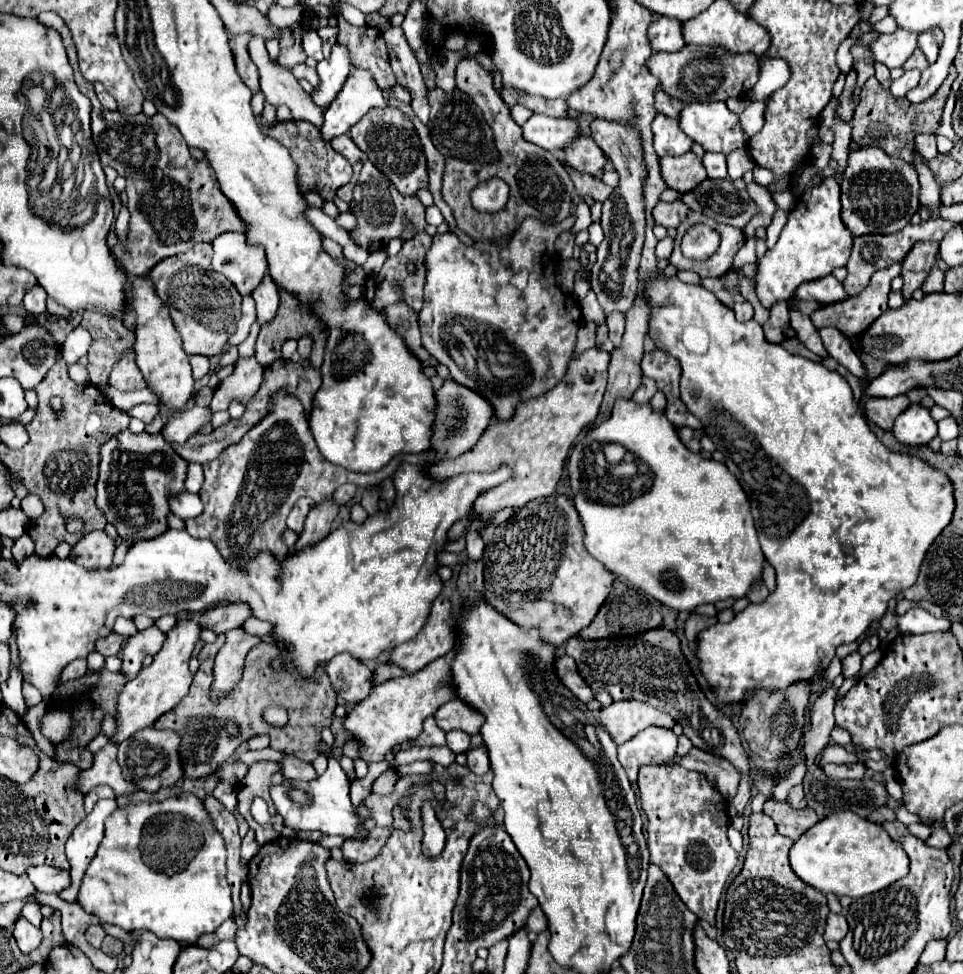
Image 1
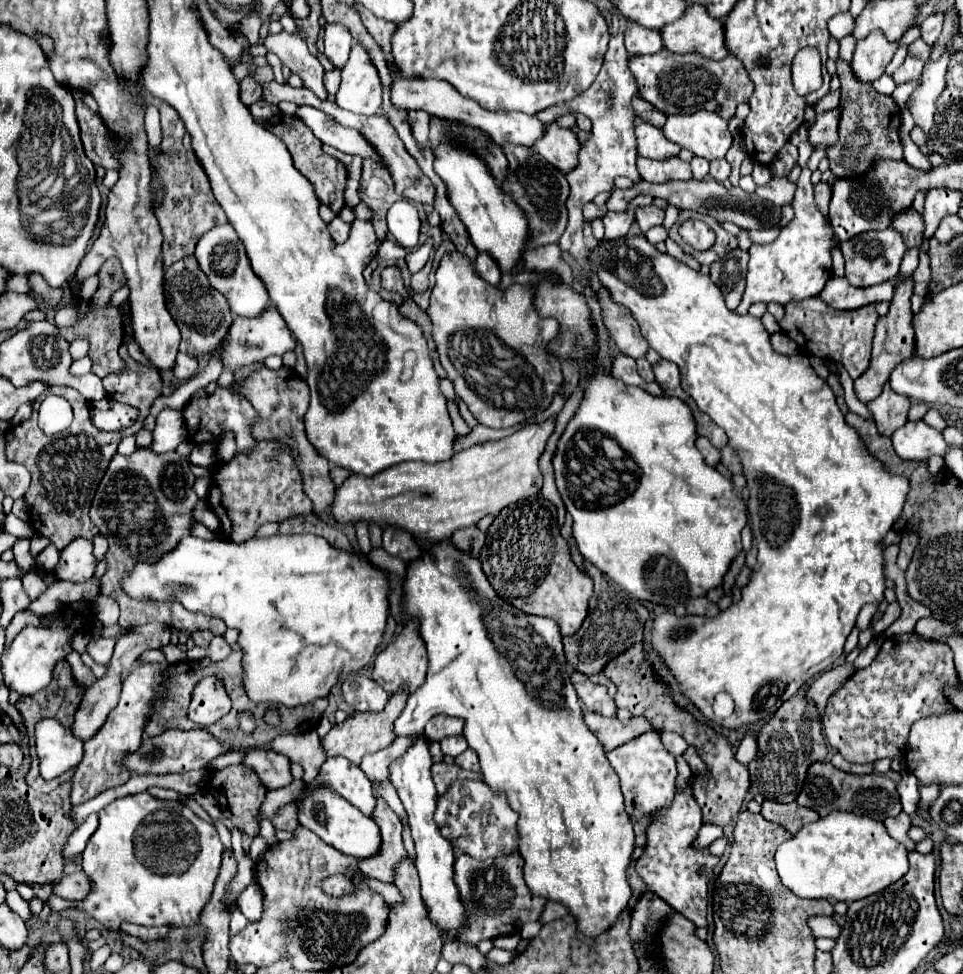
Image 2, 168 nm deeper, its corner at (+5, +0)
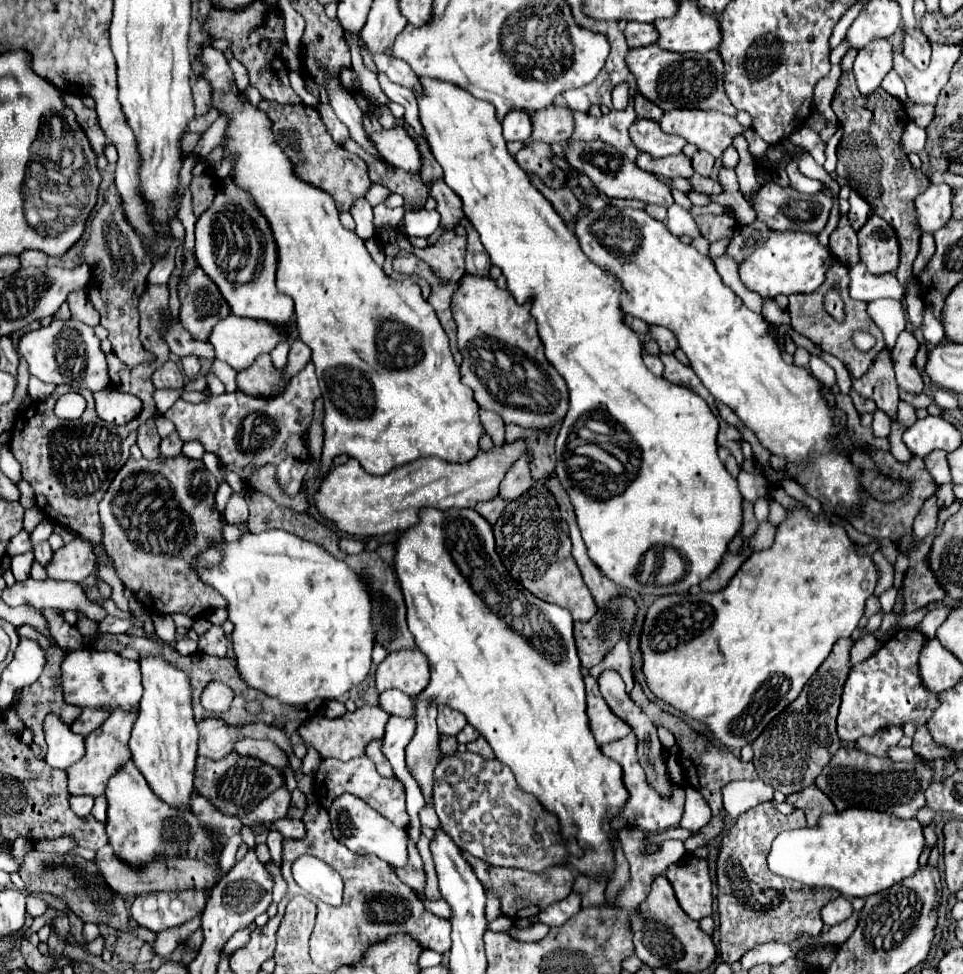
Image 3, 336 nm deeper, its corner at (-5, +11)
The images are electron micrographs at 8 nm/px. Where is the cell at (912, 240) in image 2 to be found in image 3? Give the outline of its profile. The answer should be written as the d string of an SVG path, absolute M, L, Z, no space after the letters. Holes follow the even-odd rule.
M853 73L841 75L837 95L833 99L833 113L837 115L843 137L837 147L837 177L849 181L849 185L869 201L875 215L883 217L897 229L897 239L901 245L901 261L895 271L903 287L913 279L913 261L919 253L921 229L915 219L915 197L929 187L929 179L921 169L913 169L907 155L901 151L901 135L909 123L901 101L891 97L887 91L877 89L869 97L861 95Z

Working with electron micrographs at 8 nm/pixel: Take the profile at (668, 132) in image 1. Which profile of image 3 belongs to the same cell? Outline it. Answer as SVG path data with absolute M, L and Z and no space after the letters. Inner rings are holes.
M637 119L631 127L629 127L629 137L633 141L633 145L643 151L649 153L651 157L667 157L667 155L677 155L681 153L683 145L687 143L685 139L677 137L677 135L667 135L659 129L659 125L655 121L649 119Z

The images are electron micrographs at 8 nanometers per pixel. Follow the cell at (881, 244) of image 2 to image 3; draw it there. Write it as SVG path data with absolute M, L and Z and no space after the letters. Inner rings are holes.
M873 215L859 229L859 245L861 245L861 261L867 265L869 273L883 275L893 273L899 265L899 241L893 227Z

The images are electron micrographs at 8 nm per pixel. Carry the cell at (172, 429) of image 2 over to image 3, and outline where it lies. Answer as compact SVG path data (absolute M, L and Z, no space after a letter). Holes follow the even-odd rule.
M171 433L169 437L161 439L159 453L161 453L161 457L177 457L177 455L181 455L181 447L183 447L183 441L177 437L177 433Z

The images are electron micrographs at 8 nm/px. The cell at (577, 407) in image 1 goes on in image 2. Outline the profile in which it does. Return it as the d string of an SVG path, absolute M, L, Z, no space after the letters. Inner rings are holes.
M557 416L527 424L507 438L475 444L445 462L401 462L375 476L351 474L335 492L333 516L339 522L363 518L379 526L393 524L429 542L449 540L455 530L475 526L483 516L495 516L507 504L541 492L539 458L555 430L555 422Z

